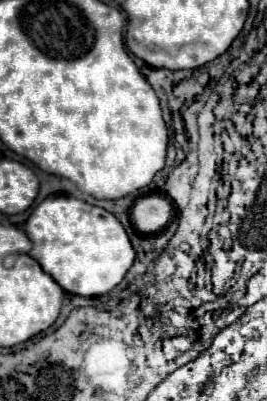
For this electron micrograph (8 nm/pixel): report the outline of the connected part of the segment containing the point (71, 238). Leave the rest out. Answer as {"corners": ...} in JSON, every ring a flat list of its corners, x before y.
{"corners":[[71,195,45,197,29,215,25,233,33,241,31,257,73,295,97,297,109,293,121,283,135,261,135,249,121,221,113,213]]}

